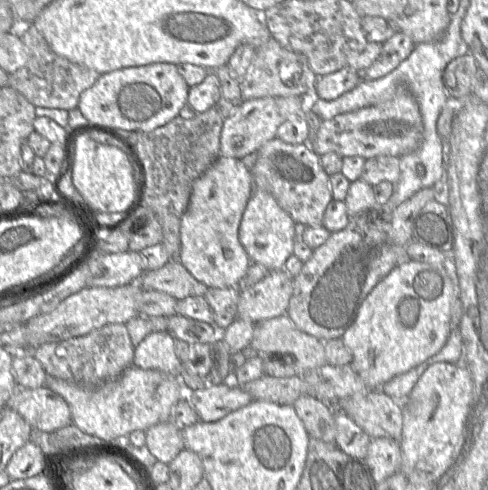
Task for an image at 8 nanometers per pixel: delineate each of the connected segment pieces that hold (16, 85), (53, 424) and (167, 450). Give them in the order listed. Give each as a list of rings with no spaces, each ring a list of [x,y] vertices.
[[[14,19],[14,25],[11,27],[10,32],[15,32],[22,40],[28,54],[28,61],[23,67],[8,74],[7,86],[20,92],[35,107],[56,108],[67,111],[76,108],[80,94],[91,87],[98,80],[100,74],[95,70],[72,63],[68,59],[54,53],[43,35],[36,29],[32,22],[30,24],[20,24],[16,23]]]
[[[45,385],[35,389],[17,386],[7,406],[21,415],[32,429],[51,432],[71,423],[67,402]]]
[[[172,420],[149,427],[145,446],[157,461],[169,464],[183,449],[184,442],[179,428]]]

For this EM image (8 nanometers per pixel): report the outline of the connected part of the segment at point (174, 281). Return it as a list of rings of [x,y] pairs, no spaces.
[[[169,261],[160,269],[144,272],[137,282],[144,290],[161,291],[177,300],[204,296],[209,288],[195,279],[179,261]]]

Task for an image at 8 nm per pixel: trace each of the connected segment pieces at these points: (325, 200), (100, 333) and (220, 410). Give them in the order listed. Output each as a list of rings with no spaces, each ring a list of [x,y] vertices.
[[[275,137],[263,144],[257,154],[256,163],[251,169],[254,188],[269,192],[295,223],[324,227],[324,213],[333,196],[320,156],[309,144],[289,144]]]
[[[107,324],[90,333],[60,342],[45,343],[36,349],[29,349],[40,362],[47,375],[84,387],[98,387],[118,378],[123,371],[133,365],[134,346],[125,324]]]
[[[233,382],[188,392],[186,397],[199,421],[207,423],[216,422],[253,401],[247,392]]]

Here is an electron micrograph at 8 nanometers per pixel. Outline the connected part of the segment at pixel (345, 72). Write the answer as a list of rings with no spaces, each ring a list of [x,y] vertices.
[[[344,67],[333,73],[318,76],[315,82],[315,95],[331,101],[352,90],[361,80],[361,72],[354,68]]]

